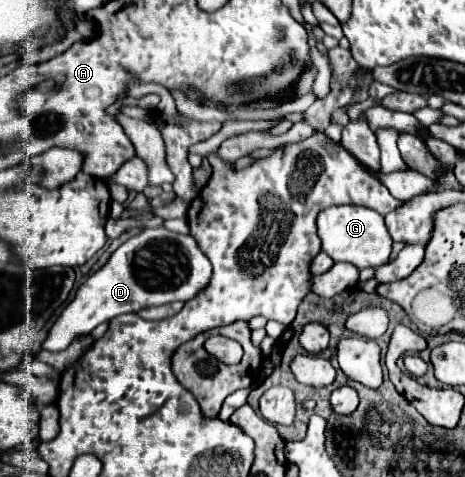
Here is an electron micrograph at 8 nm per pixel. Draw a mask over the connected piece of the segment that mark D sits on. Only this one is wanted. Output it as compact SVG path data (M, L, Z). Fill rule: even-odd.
M165 227L143 229L135 237L127 239L111 255L107 265L103 265L97 273L93 273L79 287L75 299L63 309L61 317L51 327L47 339L43 341L43 349L47 349L47 351L63 351L63 349L67 349L71 345L71 341L77 335L89 335L97 325L107 323L109 319L113 319L117 315L123 315L123 313L137 313L141 309L147 309L147 307L153 307L153 305L165 305L165 303L171 303L171 301L189 301L191 297L195 297L199 293L199 289L203 289L209 283L209 277L211 277L211 263L203 255L203 251L199 249L197 241L191 235L173 233L173 231L169 231Z

